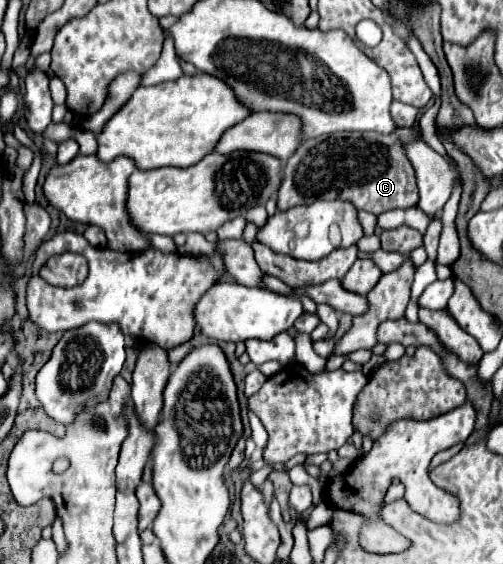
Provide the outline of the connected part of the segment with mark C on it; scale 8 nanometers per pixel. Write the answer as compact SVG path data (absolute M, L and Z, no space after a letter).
M397 129L393 135L377 135L377 133L333 133L315 139L303 141L303 145L289 157L283 169L283 183L279 187L277 209L287 211L297 205L311 205L317 199L337 199L343 197L351 201L357 209L369 213L383 213L389 209L409 209L415 207L419 201L419 191L415 183L415 171L405 157L403 145L415 137L415 129Z

